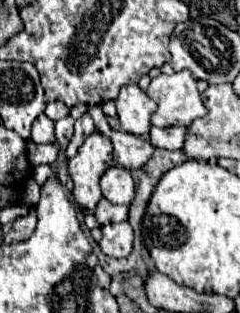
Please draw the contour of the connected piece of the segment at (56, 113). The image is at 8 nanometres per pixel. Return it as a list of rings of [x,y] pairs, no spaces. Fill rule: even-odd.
[[[50,102],[48,106],[46,106],[46,116],[50,118],[50,120],[60,120],[60,118],[64,118],[64,116],[68,116],[70,114],[70,108],[66,106],[66,104],[62,104],[62,102]]]

